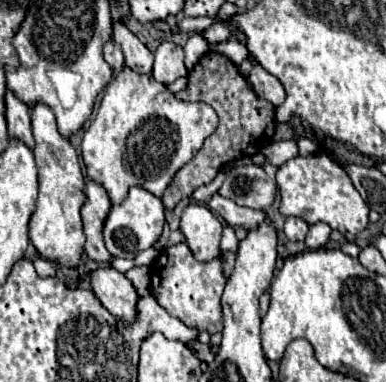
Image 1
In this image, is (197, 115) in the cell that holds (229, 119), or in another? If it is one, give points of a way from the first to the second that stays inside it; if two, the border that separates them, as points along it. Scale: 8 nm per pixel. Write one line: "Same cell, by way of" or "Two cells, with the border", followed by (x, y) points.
Two cells, with the border (194, 155), (202, 150), (204, 141), (210, 135), (213, 135), (214, 131), (219, 127), (219, 115), (207, 103), (182, 101), (175, 95)

